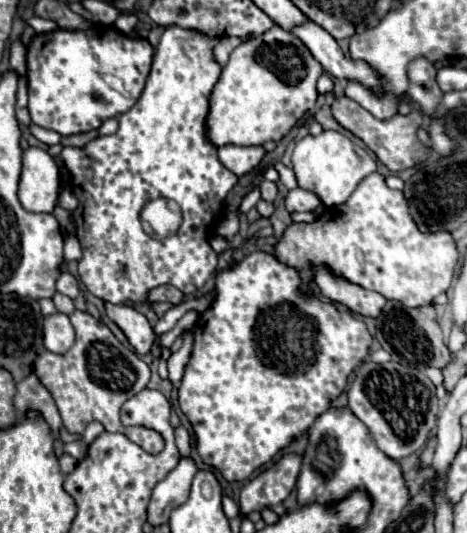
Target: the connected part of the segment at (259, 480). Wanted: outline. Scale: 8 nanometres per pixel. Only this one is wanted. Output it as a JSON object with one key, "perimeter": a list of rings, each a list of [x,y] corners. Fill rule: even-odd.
{"perimeter":[[[286,454],[272,468],[250,480],[240,492],[240,514],[280,504],[294,488],[300,474],[300,456]]]}

